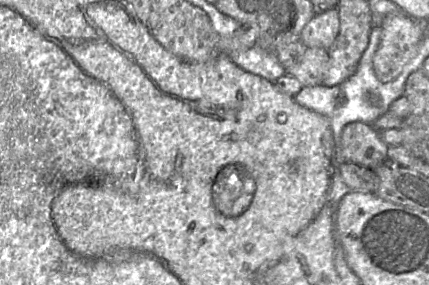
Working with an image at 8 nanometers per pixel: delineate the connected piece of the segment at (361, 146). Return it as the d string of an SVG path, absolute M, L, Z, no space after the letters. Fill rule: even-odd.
M352 122L341 133L342 158L370 169L387 159L388 145L383 142L372 124Z

